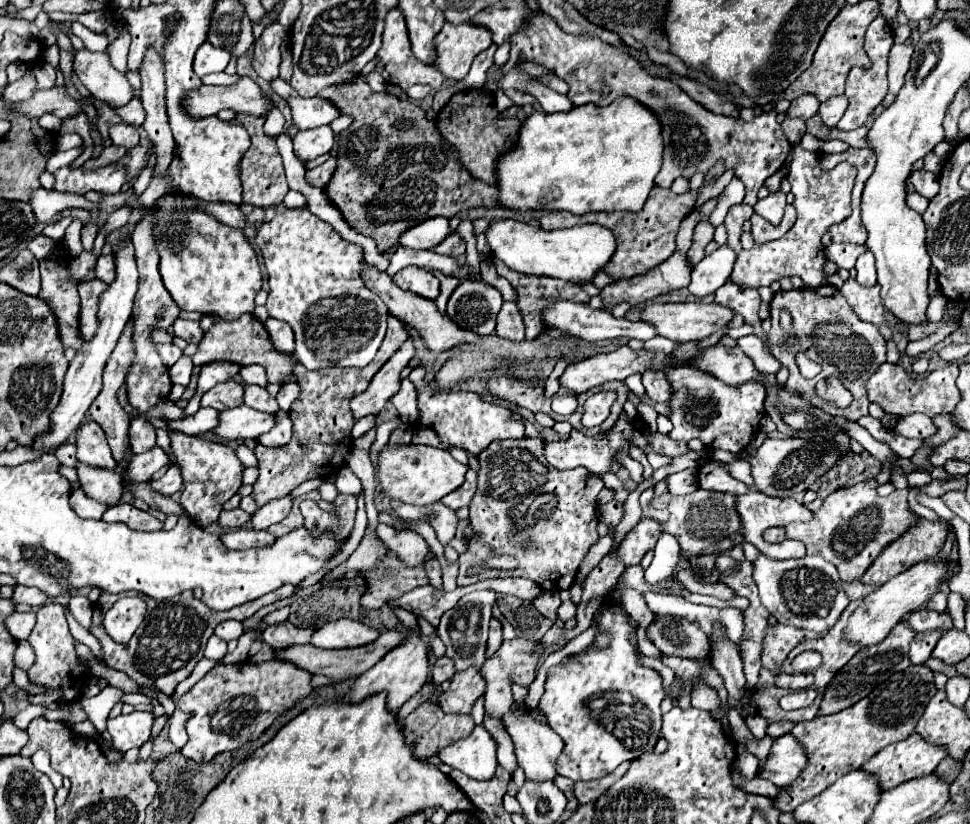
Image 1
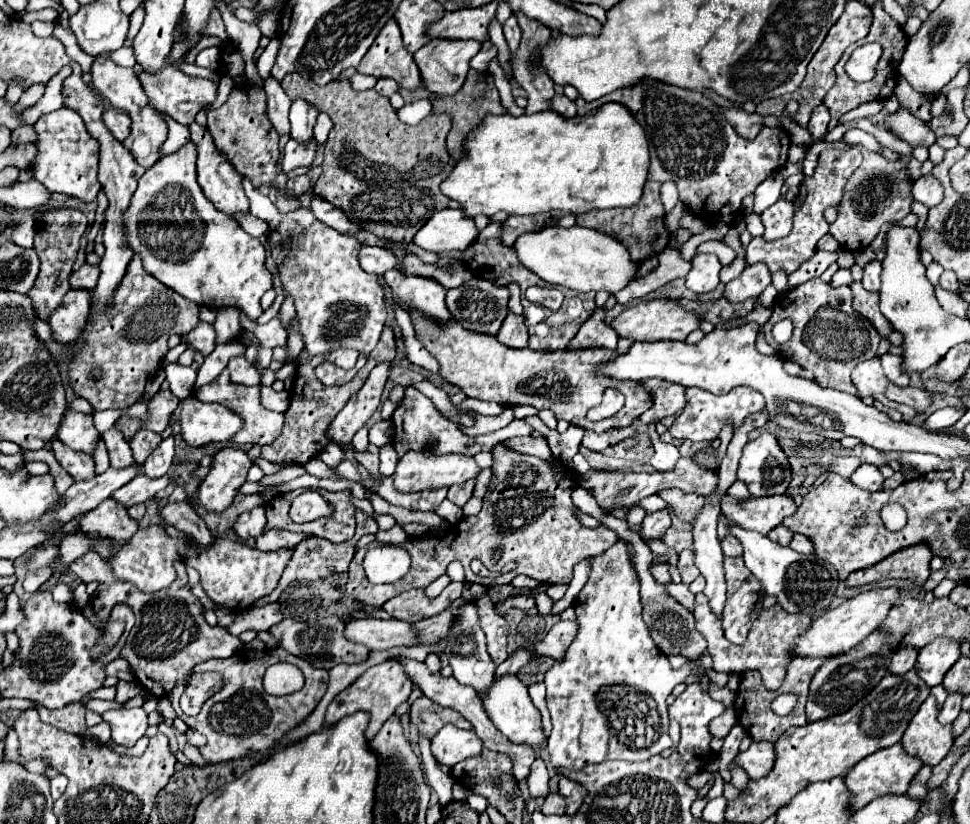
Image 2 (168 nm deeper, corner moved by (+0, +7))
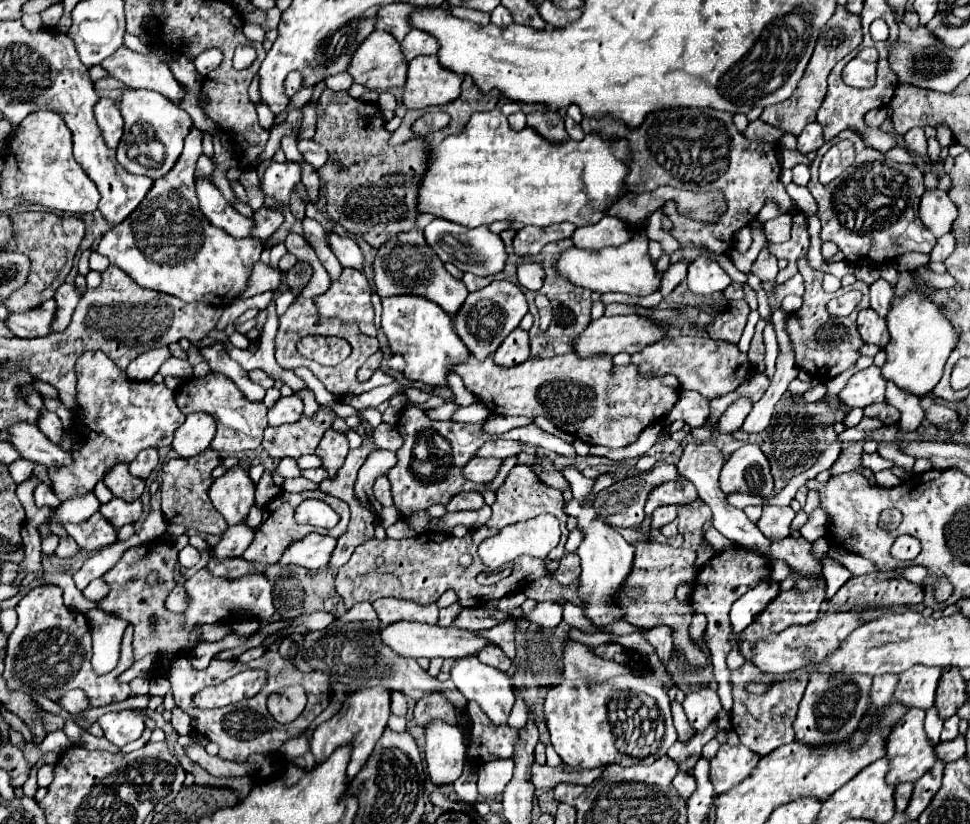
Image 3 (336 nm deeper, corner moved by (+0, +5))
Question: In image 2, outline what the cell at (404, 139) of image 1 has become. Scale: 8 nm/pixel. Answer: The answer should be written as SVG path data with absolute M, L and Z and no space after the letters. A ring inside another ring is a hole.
M289 73L281 81L281 85L291 97L291 101L303 99L331 117L333 129L329 133L329 141L325 143L323 171L315 183L313 193L341 209L351 223L359 225L363 231L373 233L377 239L387 239L393 243L411 243L415 233L429 221L429 217L435 211L447 207L449 199L439 191L439 185L455 167L455 159L451 159L445 149L445 137L451 129L451 117L447 117L445 113L429 113L419 125L405 125L397 119L397 111L391 107L387 97L379 95L375 89L355 91L351 89L347 79L319 87L307 77L301 77L299 73Z

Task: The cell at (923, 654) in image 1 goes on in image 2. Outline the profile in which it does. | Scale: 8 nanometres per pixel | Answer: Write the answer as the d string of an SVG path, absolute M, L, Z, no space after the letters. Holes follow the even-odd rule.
M901 649L897 653L893 653L889 665L887 665L887 673L889 675L903 675L909 669L913 669L917 661L917 649Z

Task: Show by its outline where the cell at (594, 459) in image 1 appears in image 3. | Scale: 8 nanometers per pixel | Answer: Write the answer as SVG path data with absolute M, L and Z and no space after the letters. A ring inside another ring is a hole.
M495 439L487 445L481 447L481 451L477 453L479 457L497 457L497 459L505 459L505 457L513 457L517 453L521 453L525 449L525 443L519 441L505 441L505 439Z

